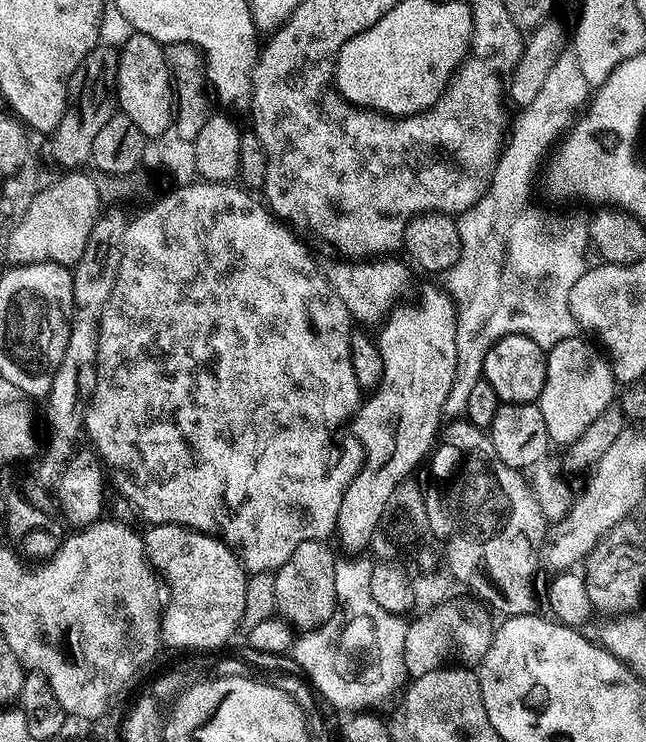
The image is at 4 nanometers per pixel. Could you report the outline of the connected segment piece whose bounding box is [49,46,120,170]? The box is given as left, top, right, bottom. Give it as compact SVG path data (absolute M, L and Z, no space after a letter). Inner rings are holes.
M97 46L82 58L68 80L68 105L62 114L62 122L50 134L50 150L53 158L66 170L74 170L91 161L94 138L110 122L117 111L116 79L120 53L115 47Z

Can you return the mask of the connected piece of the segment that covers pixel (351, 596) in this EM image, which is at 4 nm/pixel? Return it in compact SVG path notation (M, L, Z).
M337 559L334 566L336 575L336 612L323 626L305 631L297 635L292 642L290 659L301 668L309 685L318 693L319 699L341 708L347 714L357 710L366 710L370 704L384 700L400 683L406 680L404 671L404 629L405 621L382 610L378 602L374 602L374 594L370 594L371 567L360 568L359 559Z

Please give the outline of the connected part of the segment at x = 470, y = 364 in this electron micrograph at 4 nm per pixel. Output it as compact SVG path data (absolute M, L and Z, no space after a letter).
M536 212L528 224L520 224L520 240L512 240L512 244L508 244L508 252L496 252L496 256L488 256L488 252L476 252L476 248L472 248L472 244L476 244L476 224L472 224L472 220L468 220L468 224L456 220L456 225L464 248L458 262L446 273L446 291L456 303L456 373L444 407L444 416L448 418L464 416L470 389L483 377L486 354L490 346L502 338L529 336L538 342L538 346L549 350L563 339L577 335L578 325L570 310L570 290L574 290L574 282L578 282L590 267L588 226L579 215L574 220L544 220L544 216Z

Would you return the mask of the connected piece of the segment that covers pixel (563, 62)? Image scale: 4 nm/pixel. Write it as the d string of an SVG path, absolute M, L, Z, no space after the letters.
M572 50L561 51L560 56L550 66L550 74L546 74L546 82L542 90L538 90L538 95L534 97L534 102L530 102L525 108L519 109L515 114L516 121L511 121L506 132L506 140L514 146L514 164L516 172L528 170L528 178L537 179L539 166L548 148L563 135L568 128L564 125L564 120L572 116L572 108L576 104L587 105L590 100L589 84L582 76L581 67L578 66L578 58Z

